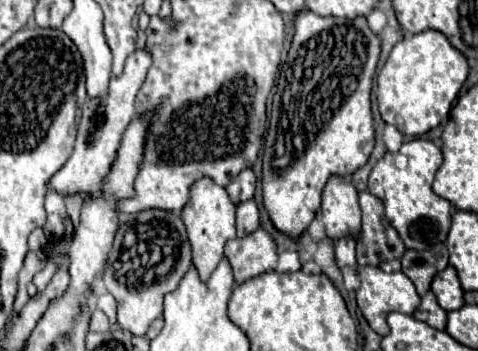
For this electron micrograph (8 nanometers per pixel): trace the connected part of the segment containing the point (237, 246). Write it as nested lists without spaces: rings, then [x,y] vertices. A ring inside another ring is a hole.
[[[261,226],[243,238],[229,240],[225,246],[225,256],[233,266],[237,282],[245,282],[261,272],[275,270],[279,260],[275,240]]]

